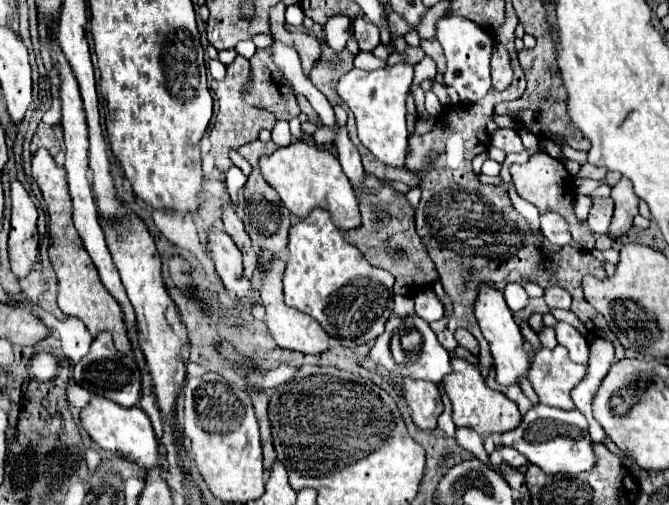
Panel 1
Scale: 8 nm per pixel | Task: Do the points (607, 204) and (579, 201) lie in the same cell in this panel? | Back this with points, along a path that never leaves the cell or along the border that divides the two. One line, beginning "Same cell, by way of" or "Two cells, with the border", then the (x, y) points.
Two cells, with the border (587, 223), (588, 216), (593, 204), (593, 199)

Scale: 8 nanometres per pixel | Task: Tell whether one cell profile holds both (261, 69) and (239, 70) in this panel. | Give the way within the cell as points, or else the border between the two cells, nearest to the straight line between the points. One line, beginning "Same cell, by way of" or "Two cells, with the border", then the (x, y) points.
Two cells, with the border (249, 60), (251, 64), (253, 80), (253, 87), (251, 87), (249, 91)

